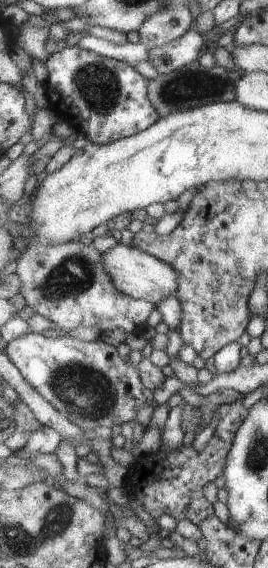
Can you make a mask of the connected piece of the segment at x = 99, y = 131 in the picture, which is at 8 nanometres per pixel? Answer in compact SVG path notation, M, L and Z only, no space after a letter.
M66 46L49 57L46 68L47 108L93 143L108 145L131 138L160 119L149 98L149 79L125 61L99 56L79 46Z

